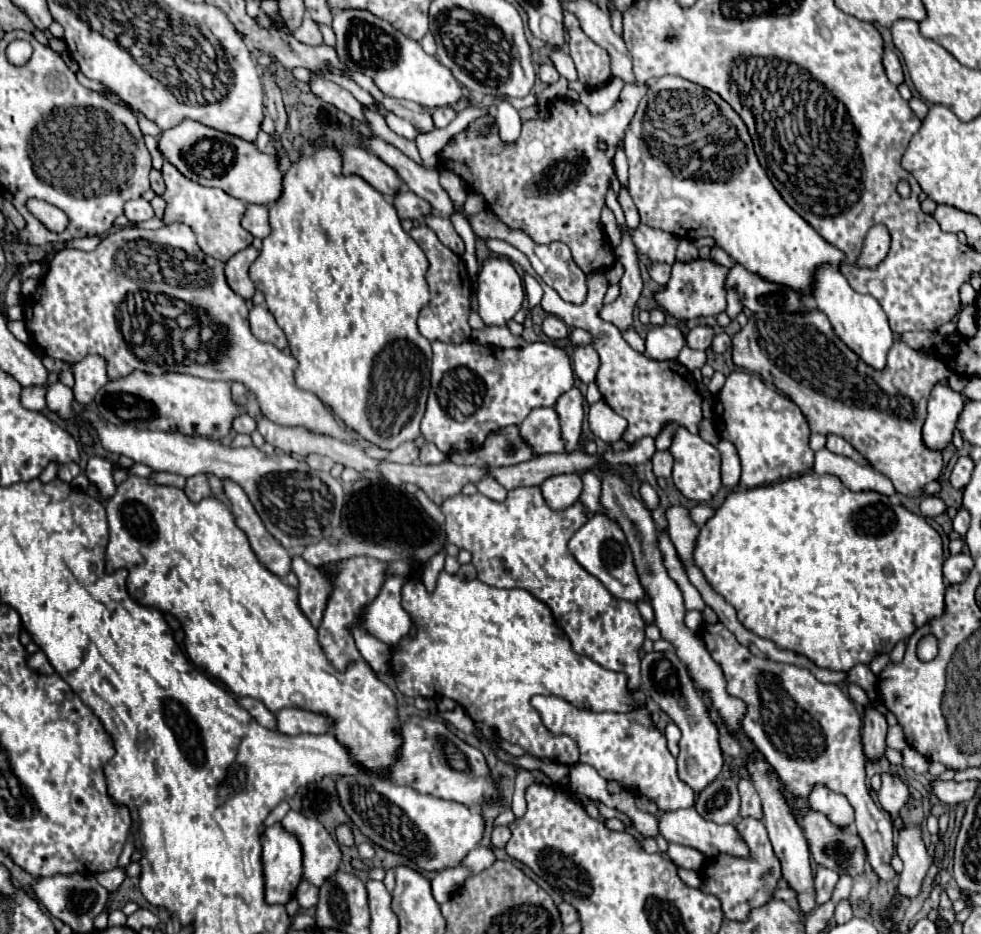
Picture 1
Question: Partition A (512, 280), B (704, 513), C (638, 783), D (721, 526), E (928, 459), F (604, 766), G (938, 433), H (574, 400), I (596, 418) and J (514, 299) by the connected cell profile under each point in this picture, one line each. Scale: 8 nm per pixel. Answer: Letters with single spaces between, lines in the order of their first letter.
A J
B
C F
D
E
G
H
I

